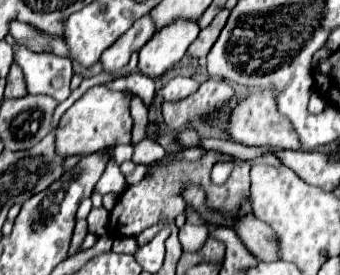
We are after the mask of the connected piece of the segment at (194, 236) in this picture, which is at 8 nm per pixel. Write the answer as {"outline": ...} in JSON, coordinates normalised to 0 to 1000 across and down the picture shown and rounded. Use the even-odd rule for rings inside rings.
{"outline":[[[541,811],[529,825],[529,884],[541,913],[576,913],[600,891],[606,862],[618,855],[618,833],[600,818],[565,818],[565,811]]]}

